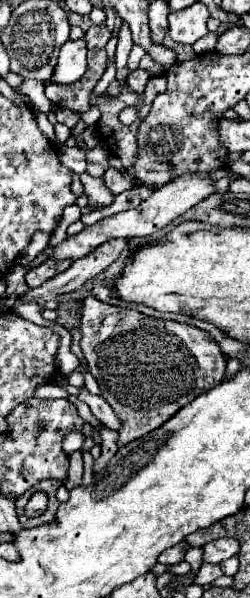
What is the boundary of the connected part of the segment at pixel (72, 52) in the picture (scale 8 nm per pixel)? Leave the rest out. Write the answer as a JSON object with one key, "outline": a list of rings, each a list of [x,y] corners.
{"outline":[[[68,41],[60,49],[56,73],[52,75],[54,83],[74,83],[86,73],[86,41]]]}

